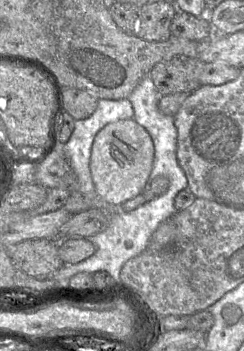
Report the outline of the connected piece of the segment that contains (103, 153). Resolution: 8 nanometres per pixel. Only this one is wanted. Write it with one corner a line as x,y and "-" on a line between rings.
122,119
104,126
91,148
90,172
101,199
109,205
122,205
141,194
154,163
154,143
148,131
135,119

